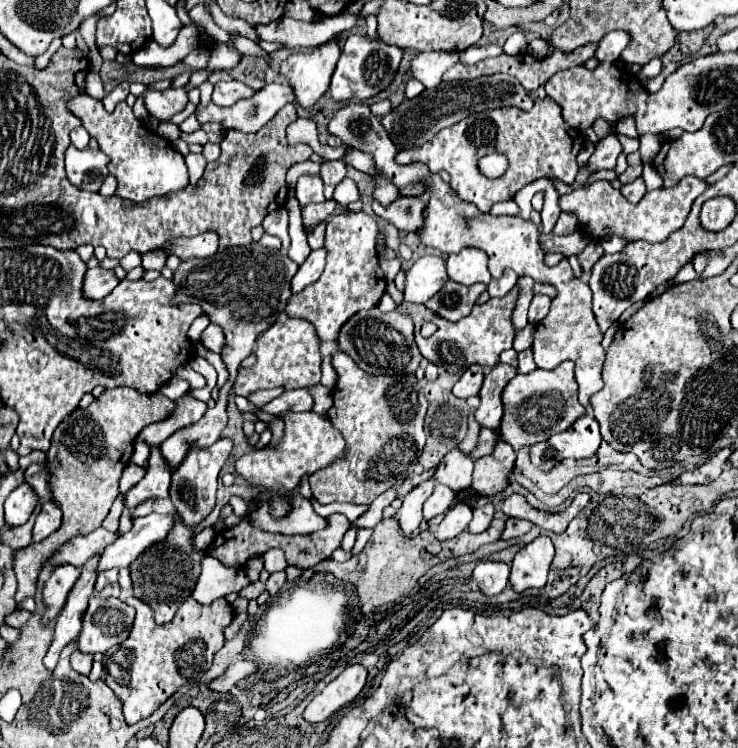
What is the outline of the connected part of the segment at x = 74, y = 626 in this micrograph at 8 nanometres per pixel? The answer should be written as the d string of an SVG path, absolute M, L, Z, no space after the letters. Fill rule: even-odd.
M92 556L84 566L82 566L82 574L78 578L78 582L74 584L74 588L68 594L68 600L56 620L56 632L54 632L54 640L52 646L48 650L48 654L44 656L44 666L46 668L54 668L58 662L58 656L62 652L62 648L72 642L74 638L78 638L80 630L82 630L82 616L86 612L86 600L90 600L90 596L94 594L94 584L98 578L98 556Z

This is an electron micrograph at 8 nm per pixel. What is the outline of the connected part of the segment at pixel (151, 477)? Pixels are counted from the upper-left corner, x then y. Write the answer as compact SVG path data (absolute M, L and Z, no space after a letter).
M152 447L150 460L148 460L148 474L126 492L126 506L136 508L144 500L150 498L168 498L171 486L171 471L166 462L162 460L161 451L158 447Z

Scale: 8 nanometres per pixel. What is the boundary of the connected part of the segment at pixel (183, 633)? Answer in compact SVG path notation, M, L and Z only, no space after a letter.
M130 596L126 604L136 608L136 620L130 636L104 654L102 680L106 680L122 700L126 722L134 724L148 718L180 686L198 680L200 674L212 666L212 656L226 640L224 628L234 620L234 608L224 598L214 600L210 606L186 598L170 622L154 624L154 610L146 602Z

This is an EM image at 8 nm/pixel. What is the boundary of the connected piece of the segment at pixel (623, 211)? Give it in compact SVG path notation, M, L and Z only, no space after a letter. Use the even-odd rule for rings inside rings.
M686 176L674 188L658 188L646 192L646 196L638 204L630 204L620 190L612 188L608 180L596 180L586 188L576 188L570 194L560 196L558 204L562 212L576 214L582 230L592 240L606 240L610 236L620 236L624 240L646 240L646 242L662 242L672 232L682 228L686 216L690 214L692 202L708 188L706 180Z

